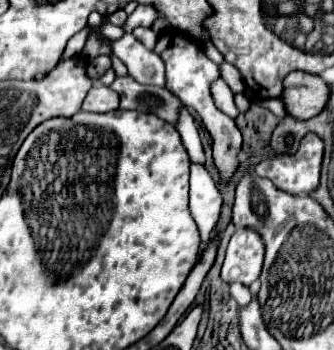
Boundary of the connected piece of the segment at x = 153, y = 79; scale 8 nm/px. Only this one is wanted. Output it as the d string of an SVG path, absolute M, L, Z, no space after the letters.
M123 35L121 39L111 43L113 55L117 55L129 75L143 85L157 85L157 87L167 87L165 83L165 67L161 57L155 51L145 49L141 41L137 41L133 35Z

